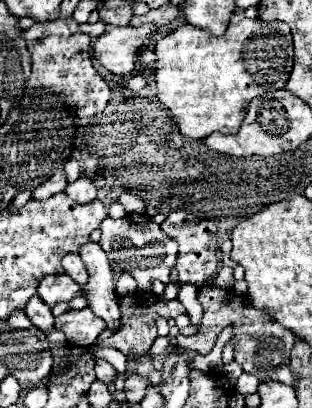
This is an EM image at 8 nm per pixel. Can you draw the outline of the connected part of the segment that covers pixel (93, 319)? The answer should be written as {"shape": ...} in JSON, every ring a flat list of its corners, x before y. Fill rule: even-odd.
{"shape":[[88,307,80,309,80,311,66,311,66,313,58,315,54,325,60,331,64,331,66,339,72,345,80,345,80,347,92,345,96,341,96,337,106,329,104,321,100,317,96,317,94,311]]}

